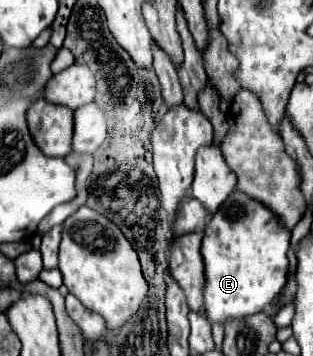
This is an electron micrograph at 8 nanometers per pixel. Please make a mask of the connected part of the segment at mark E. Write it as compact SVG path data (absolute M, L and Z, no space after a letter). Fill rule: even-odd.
M235 191L231 197L221 205L221 209L211 217L205 227L205 237L201 245L201 255L205 263L205 289L203 289L203 313L211 323L225 325L231 319L243 319L255 313L261 313L285 287L287 283L287 249L289 237L277 217L263 207L261 203L253 201L251 197Z

